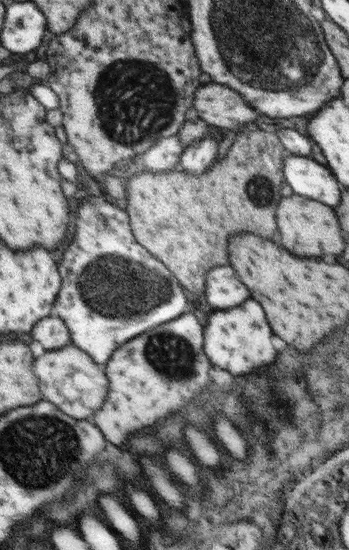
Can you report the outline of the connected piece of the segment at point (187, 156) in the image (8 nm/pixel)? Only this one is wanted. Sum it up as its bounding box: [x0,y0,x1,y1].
[176,139,218,174]

